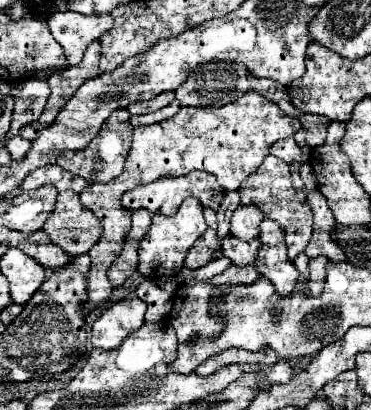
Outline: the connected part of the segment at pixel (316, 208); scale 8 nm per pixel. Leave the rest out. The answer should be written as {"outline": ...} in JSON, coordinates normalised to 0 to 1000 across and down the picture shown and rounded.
{"outline":[[[844,461],[844,466],[827,466],[827,490],[844,510],[849,539],[844,539],[838,588],[822,602],[822,622],[827,627],[871,622],[898,641],[935,637],[935,622],[914,602],[914,593],[903,593],[903,529],[881,505],[881,485],[871,485],[871,476],[854,461]]]}

